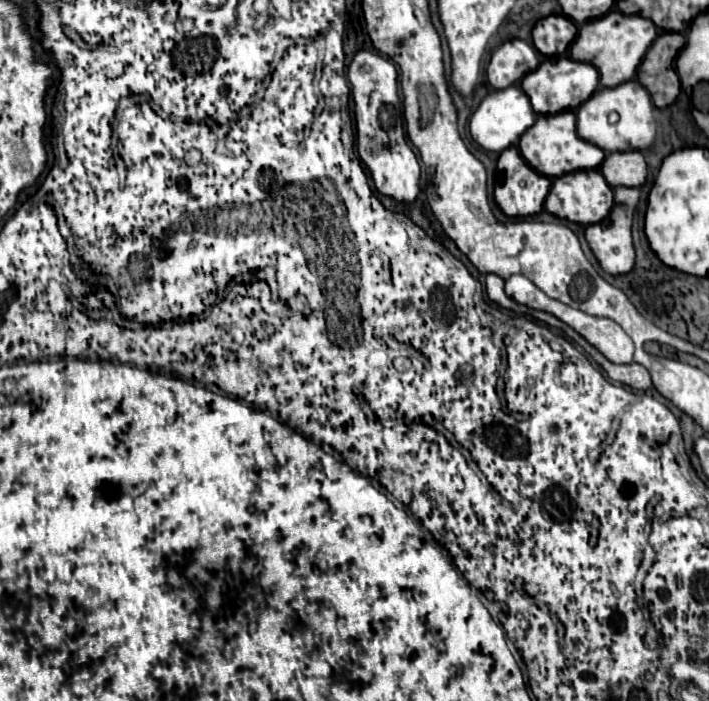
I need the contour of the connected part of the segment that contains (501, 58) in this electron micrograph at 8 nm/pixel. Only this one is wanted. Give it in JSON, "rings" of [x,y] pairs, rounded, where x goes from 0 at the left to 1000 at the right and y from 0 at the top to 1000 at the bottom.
{"rings":[[[738,56],[712,58],[695,78],[687,96],[687,113],[698,127],[732,121],[732,116],[760,96],[763,84],[752,64]]]}

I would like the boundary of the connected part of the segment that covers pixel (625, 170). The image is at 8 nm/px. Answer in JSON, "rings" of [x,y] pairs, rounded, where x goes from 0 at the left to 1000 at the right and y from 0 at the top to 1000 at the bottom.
{"rings":[[[904,215],[859,218],[848,247],[862,267],[904,267],[913,258],[913,233]]]}

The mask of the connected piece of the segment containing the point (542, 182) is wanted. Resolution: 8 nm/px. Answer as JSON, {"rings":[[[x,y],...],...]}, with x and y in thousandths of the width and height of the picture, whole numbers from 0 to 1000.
{"rings":[[[718,210],[704,221],[701,230],[701,252],[698,252],[698,287],[707,295],[707,301],[718,310],[743,310],[755,307],[766,298],[769,281],[774,275],[777,255],[752,244],[738,227],[729,210]]]}

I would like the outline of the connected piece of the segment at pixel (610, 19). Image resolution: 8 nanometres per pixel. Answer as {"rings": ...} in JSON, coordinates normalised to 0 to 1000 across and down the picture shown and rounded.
{"rings":[[[862,16],[848,27],[836,27],[825,33],[814,47],[814,56],[805,61],[803,76],[808,84],[842,96],[845,116],[850,124],[870,124],[893,113],[904,84],[910,81],[913,70],[921,64],[927,50],[929,44],[918,27],[910,27],[904,21],[882,21],[876,16]]]}

